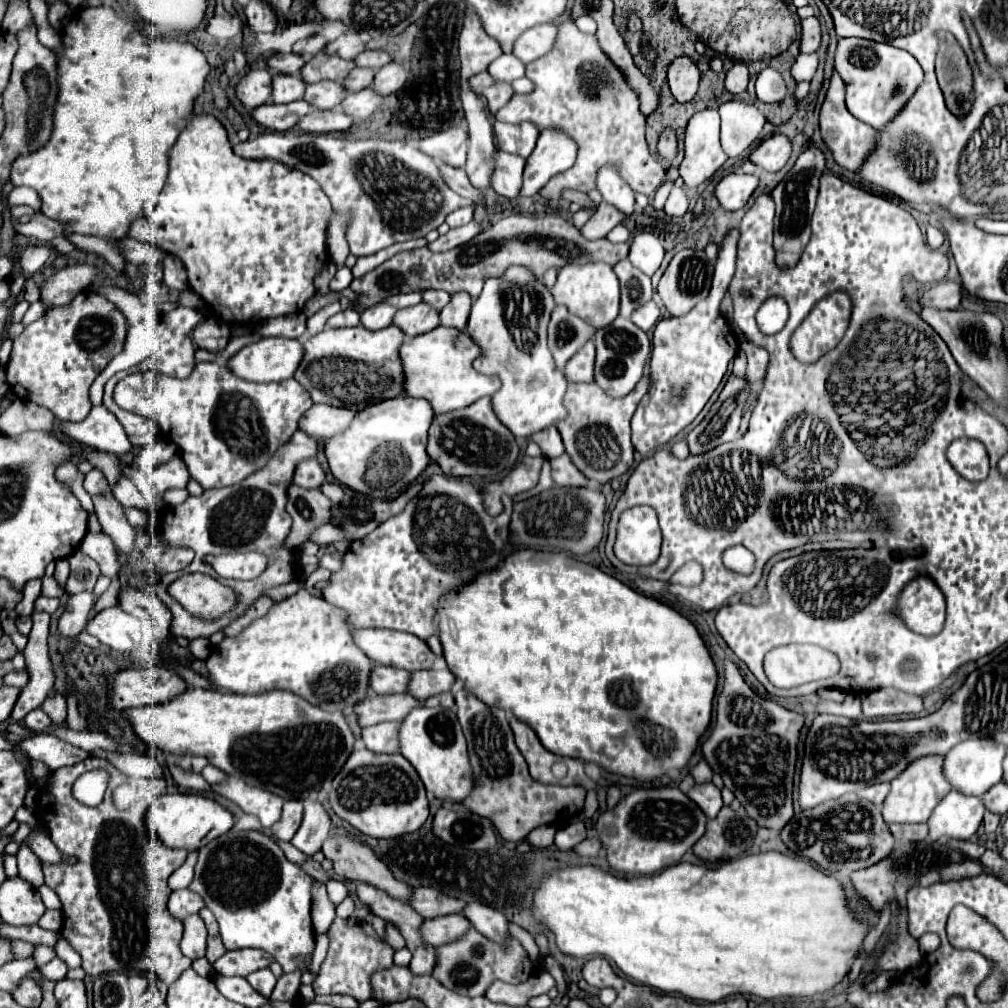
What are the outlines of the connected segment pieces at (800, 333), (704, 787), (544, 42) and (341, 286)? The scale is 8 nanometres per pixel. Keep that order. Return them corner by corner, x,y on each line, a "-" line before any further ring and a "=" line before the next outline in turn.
833,292
833,294
825,296
823,300
819,300
813,306
811,314
805,318
805,322
795,330
795,334
791,338
791,350
793,350
795,358
801,362
815,362
829,350
833,350
841,342
841,338
849,326
849,318
851,318
851,298
847,292
=
705,782
705,784
695,784
689,792
687,792
689,798
693,798
693,802
697,802
697,806
705,812
707,818
715,818
717,812
721,810
723,806
723,800
721,800
721,792
715,784
711,782
=
541,24
529,28
521,34
513,46
513,54
525,64
549,54
553,50
553,42
557,40
557,24
=
343,266
343,268
339,268
337,270
337,274
335,274
335,278
331,280
331,290
345,290
345,288
349,288
349,284
351,284
351,280
353,280
353,274
351,274
351,270
347,268
347,266

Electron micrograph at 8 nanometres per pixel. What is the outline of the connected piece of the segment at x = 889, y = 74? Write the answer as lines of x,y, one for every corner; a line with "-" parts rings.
841,38
835,56
835,70
847,86
847,108
861,122
883,130
909,102
923,82
923,70
919,62
905,50
889,44
879,44
863,38

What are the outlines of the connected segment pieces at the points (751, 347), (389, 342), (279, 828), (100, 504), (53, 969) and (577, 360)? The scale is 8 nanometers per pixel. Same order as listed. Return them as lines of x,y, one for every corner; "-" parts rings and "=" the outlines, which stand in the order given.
743,338
741,350
747,354
747,360
749,360
745,380
747,380
747,384
753,384
753,382
757,382
757,380
761,380
765,376
769,354
765,350
761,350
759,346
755,346
753,342
749,342
747,338
=
355,326
355,328
325,328
317,336
309,336
303,346
305,346
305,356
301,366
295,372
295,378
307,388
311,394
313,402
329,404
329,406
345,406
355,412
363,410
363,406
373,406
381,400
397,398
405,394
405,372
403,372
403,362
399,356
399,348
405,342
405,332
397,326
387,326
383,330
365,330
365,326
=
289,800
289,802
285,802
283,814
281,814
279,822
275,822
275,824
271,826
273,836
279,838
279,840
289,842
289,840
295,836
299,824
301,824
301,818
303,818
303,804
301,804
299,800
=
97,494
93,496
93,504
95,504
95,514
101,522
101,528
111,536
117,548
129,554
135,548
137,532
127,522
121,502
113,494
105,494
105,496
=
53,958
49,964
45,964
43,968
39,968
41,974
49,980
61,980
67,974
67,964
61,958
=
587,342
565,366
565,376
569,382
595,382
595,344

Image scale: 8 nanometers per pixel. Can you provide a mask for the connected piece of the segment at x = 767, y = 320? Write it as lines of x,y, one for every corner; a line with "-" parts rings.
769,298
757,312
757,324
765,334
773,334
785,326
787,304
783,298

